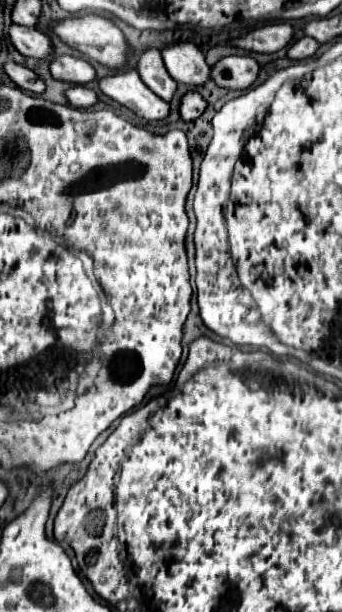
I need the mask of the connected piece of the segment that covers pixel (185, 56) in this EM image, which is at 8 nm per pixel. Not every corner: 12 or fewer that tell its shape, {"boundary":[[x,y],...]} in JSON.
{"boundary":[[194,43],[162,49],[164,65],[178,83],[198,87],[210,67]]}

